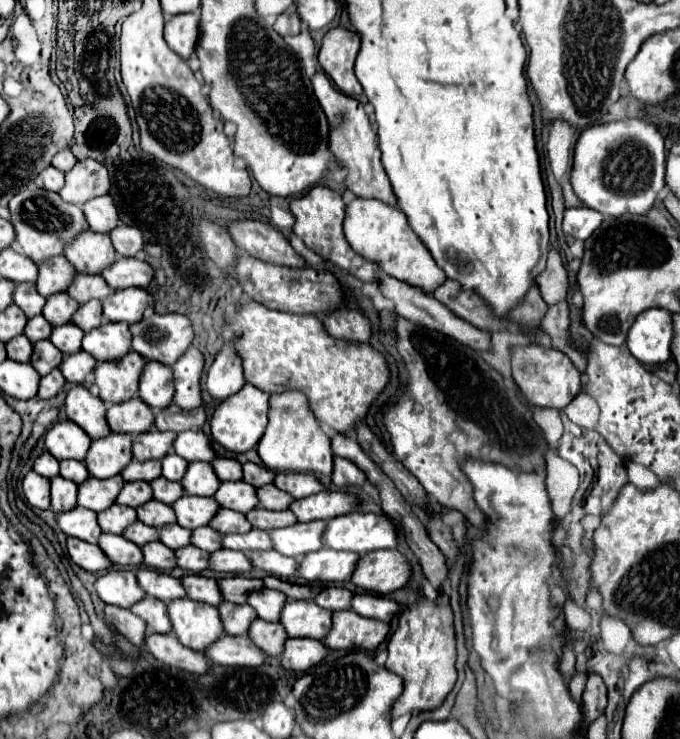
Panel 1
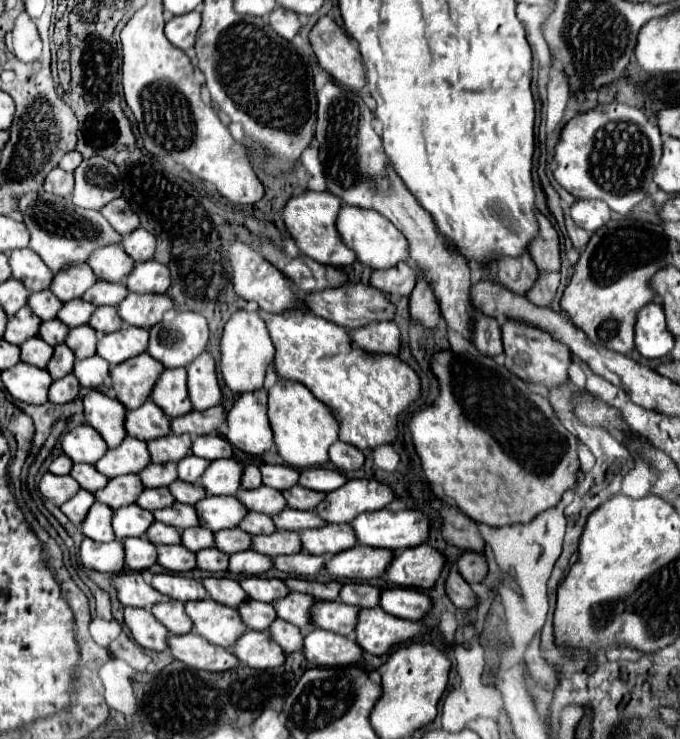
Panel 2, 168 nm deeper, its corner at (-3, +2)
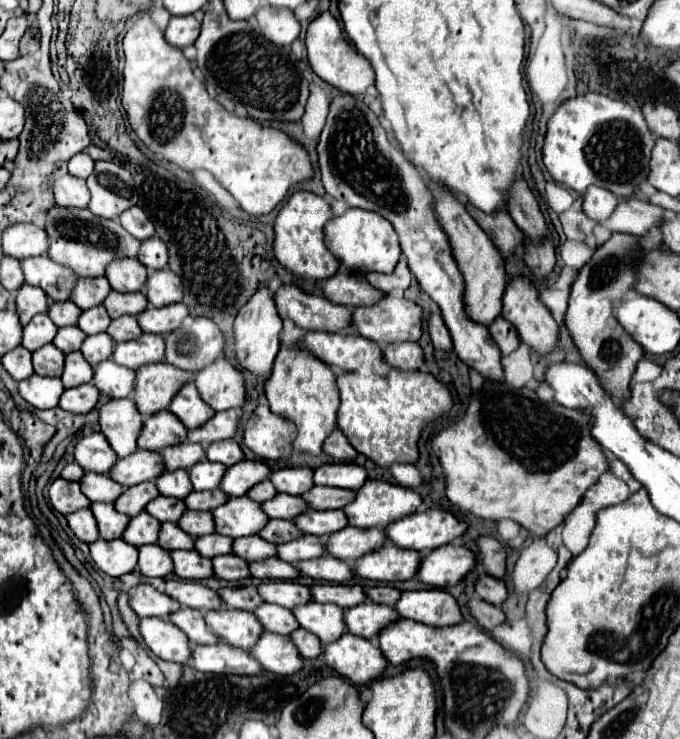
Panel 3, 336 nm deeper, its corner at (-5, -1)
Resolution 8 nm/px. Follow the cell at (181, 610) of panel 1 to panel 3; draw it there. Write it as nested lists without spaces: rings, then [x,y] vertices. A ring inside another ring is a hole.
[[[211,610],[205,616],[205,622],[223,642],[241,650],[251,650],[257,644],[257,638],[265,632],[261,622],[257,622],[257,616],[243,610]]]

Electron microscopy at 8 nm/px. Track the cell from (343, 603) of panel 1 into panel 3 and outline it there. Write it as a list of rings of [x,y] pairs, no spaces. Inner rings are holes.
[[[375,586],[375,588],[367,590],[367,600],[369,602],[387,604],[387,606],[395,606],[395,602],[397,602],[399,596],[401,596],[401,590],[391,588],[391,586]]]

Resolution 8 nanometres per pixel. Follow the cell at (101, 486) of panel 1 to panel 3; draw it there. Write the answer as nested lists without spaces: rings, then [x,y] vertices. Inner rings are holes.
[[[141,482],[133,488],[127,488],[115,502],[115,508],[127,516],[137,516],[145,510],[145,506],[159,496],[155,482]]]

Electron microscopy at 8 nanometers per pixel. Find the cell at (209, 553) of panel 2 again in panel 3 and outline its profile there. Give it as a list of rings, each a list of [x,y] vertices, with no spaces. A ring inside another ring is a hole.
[[[225,554],[213,558],[215,576],[221,580],[245,580],[249,578],[249,562],[237,558],[235,554]]]

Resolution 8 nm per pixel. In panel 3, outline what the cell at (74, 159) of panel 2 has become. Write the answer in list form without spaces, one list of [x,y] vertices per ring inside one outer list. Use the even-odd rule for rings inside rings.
[[[81,152],[69,160],[69,174],[85,180],[85,178],[89,178],[89,174],[93,174],[93,166],[95,166],[95,160]]]

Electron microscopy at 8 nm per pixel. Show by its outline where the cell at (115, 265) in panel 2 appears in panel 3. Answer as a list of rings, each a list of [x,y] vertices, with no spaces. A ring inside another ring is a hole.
[[[123,258],[109,264],[107,278],[117,292],[141,292],[145,288],[147,268],[137,258]]]

